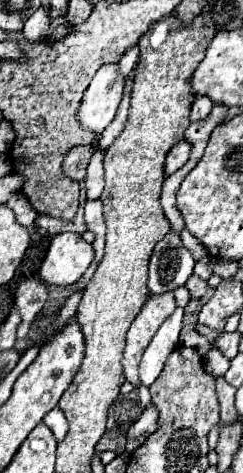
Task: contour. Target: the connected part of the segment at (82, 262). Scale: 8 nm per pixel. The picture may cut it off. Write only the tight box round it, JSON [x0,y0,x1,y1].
[40,233,94,285]

